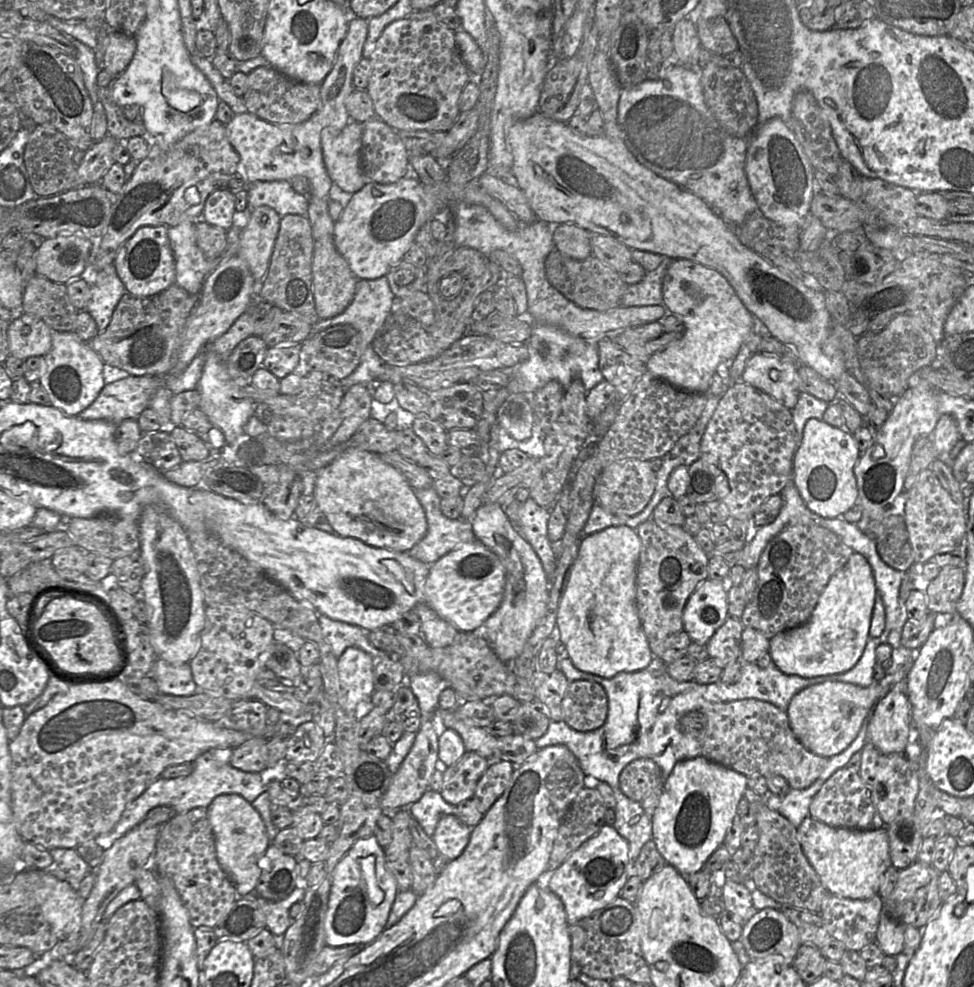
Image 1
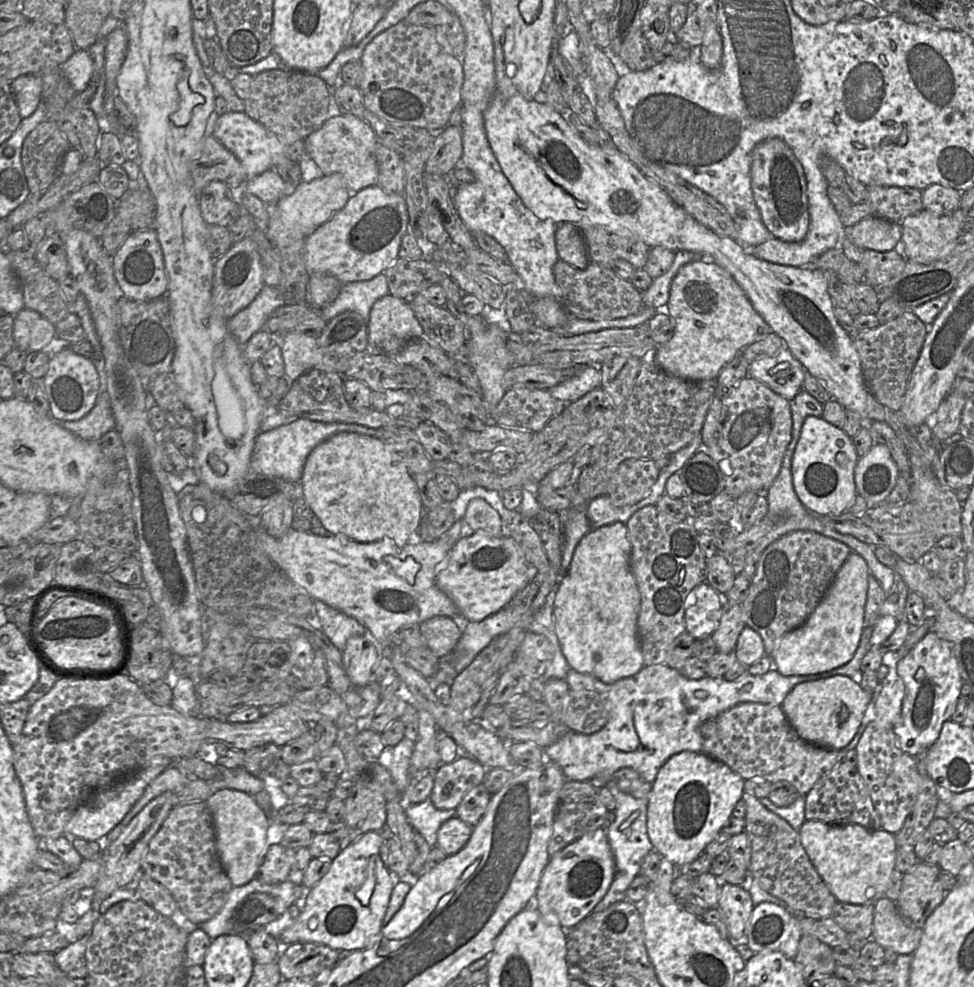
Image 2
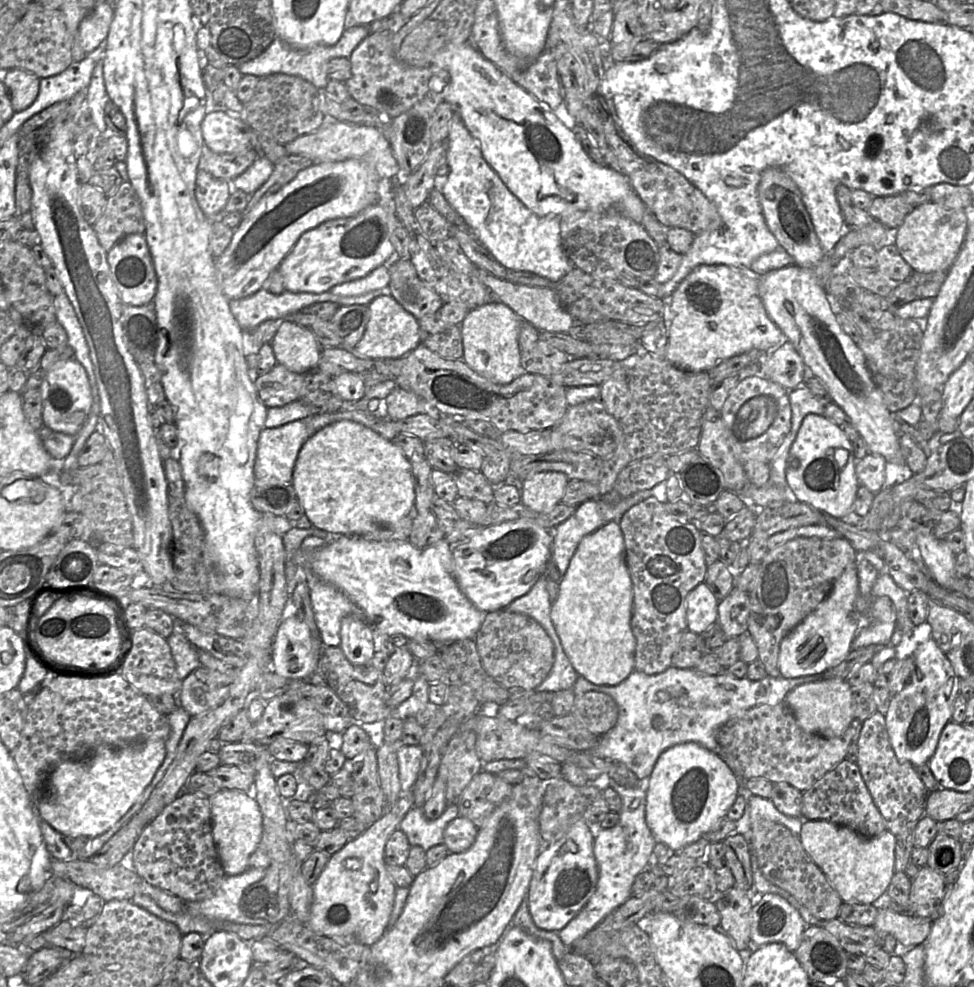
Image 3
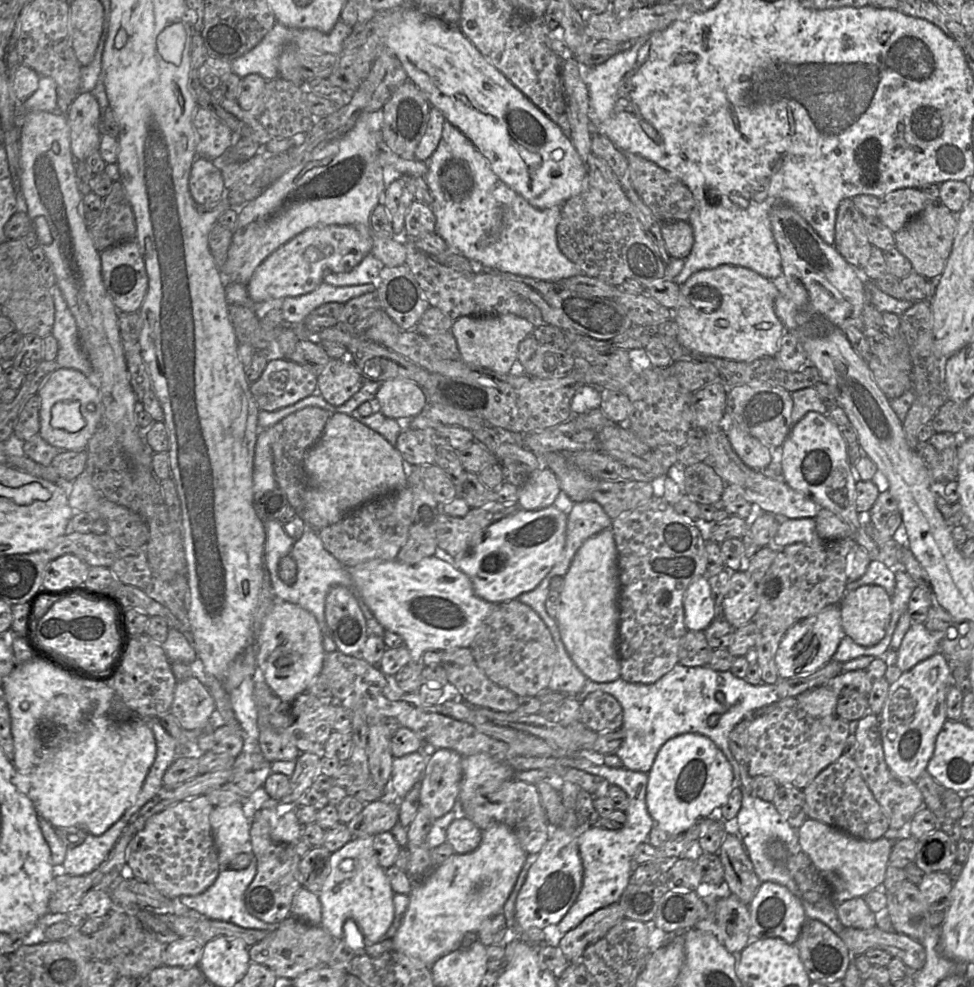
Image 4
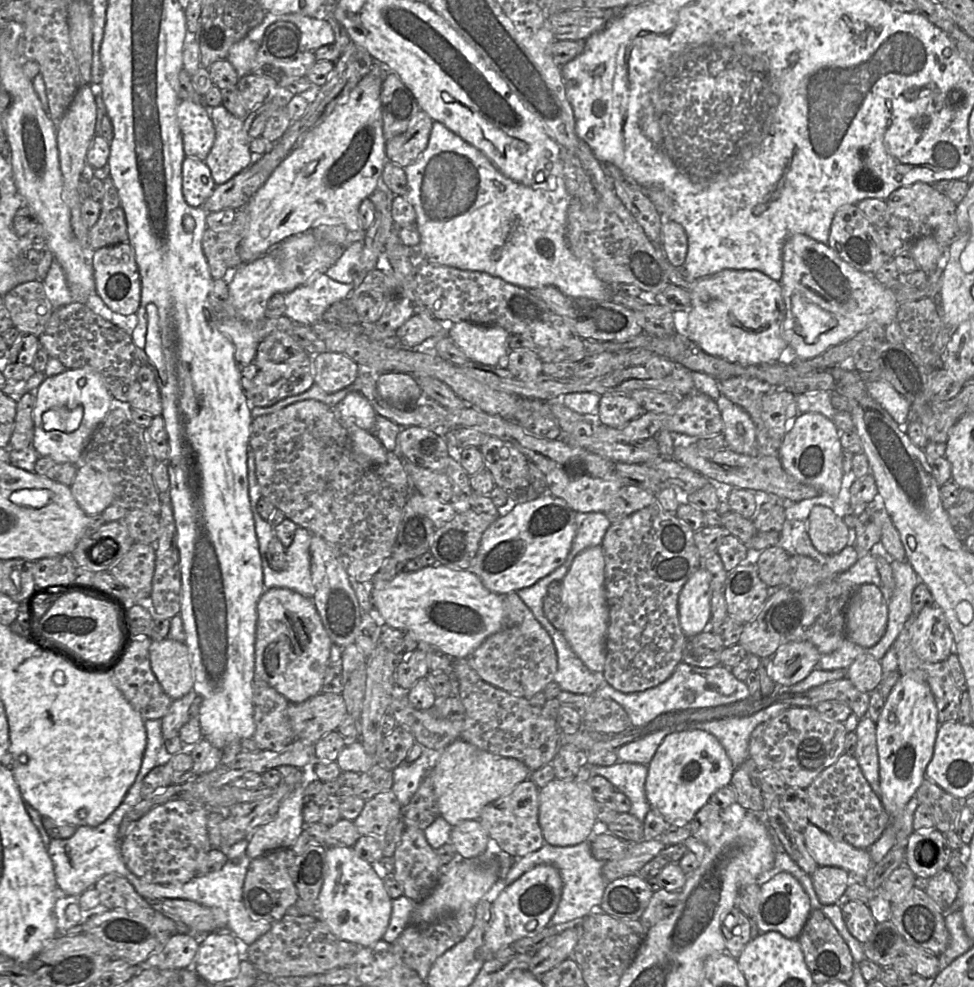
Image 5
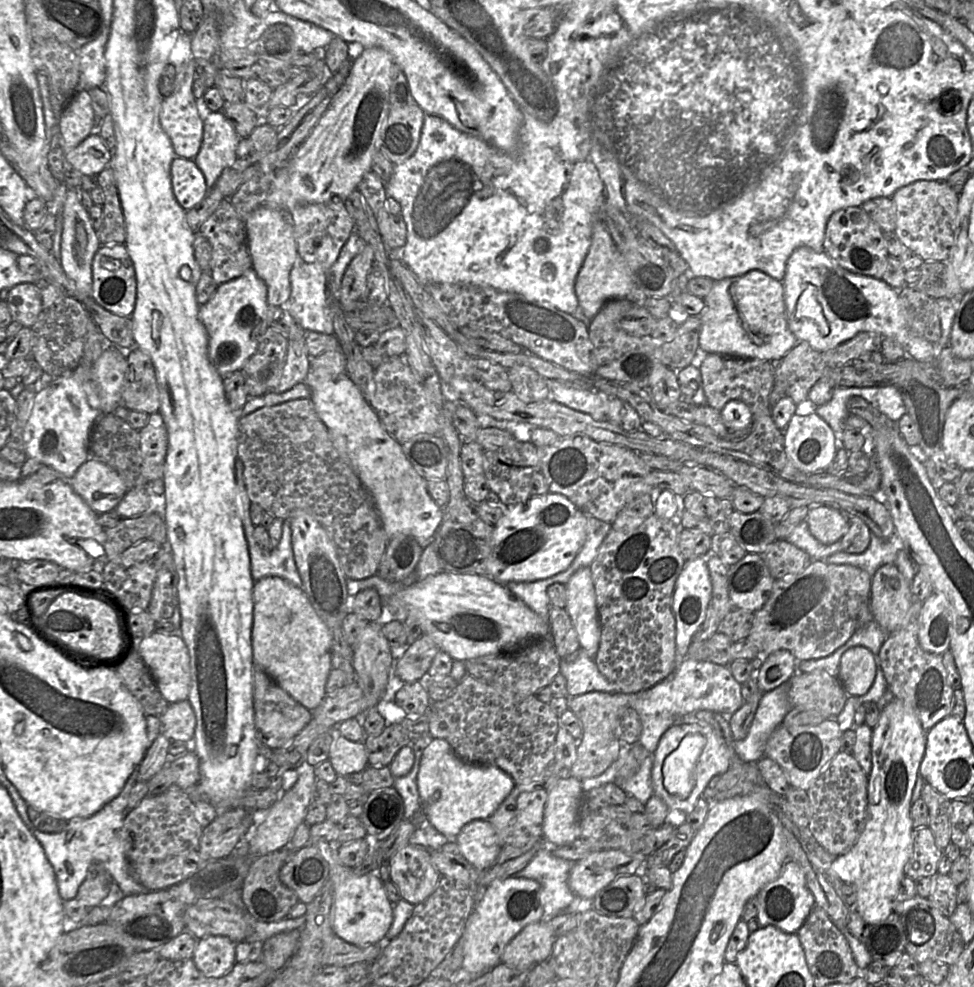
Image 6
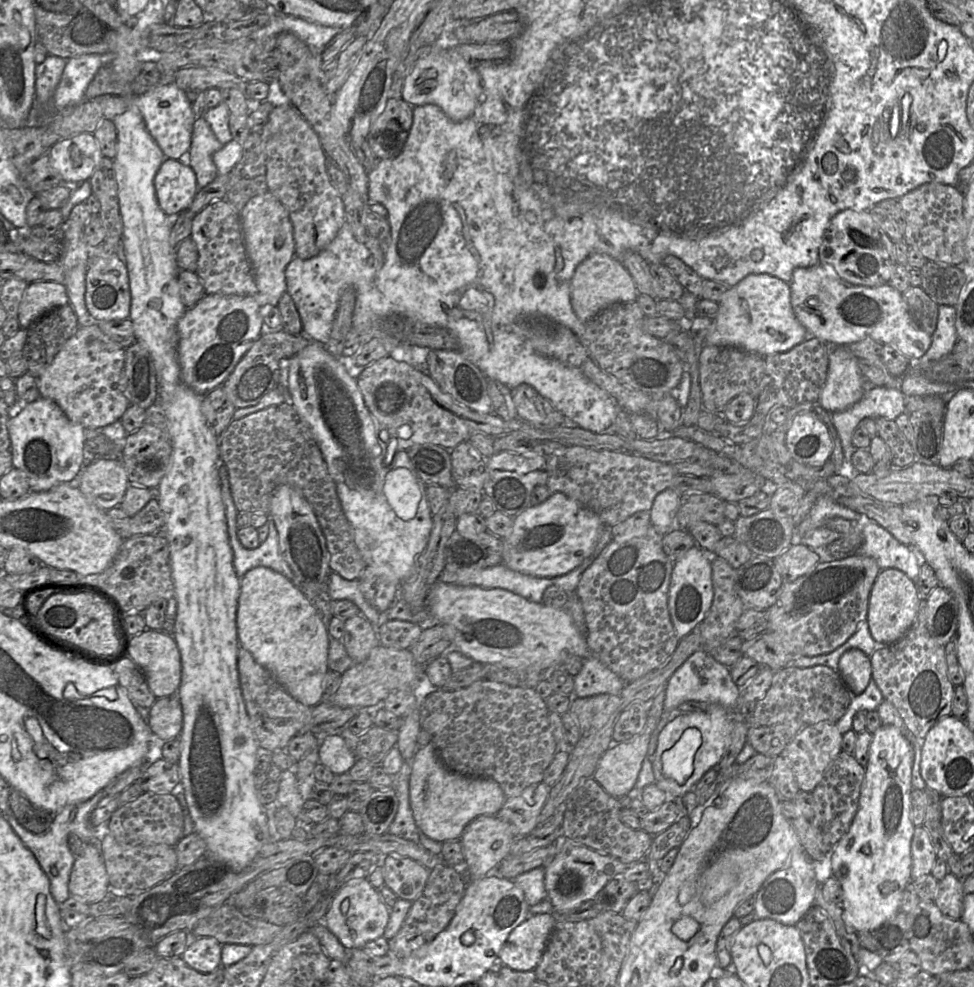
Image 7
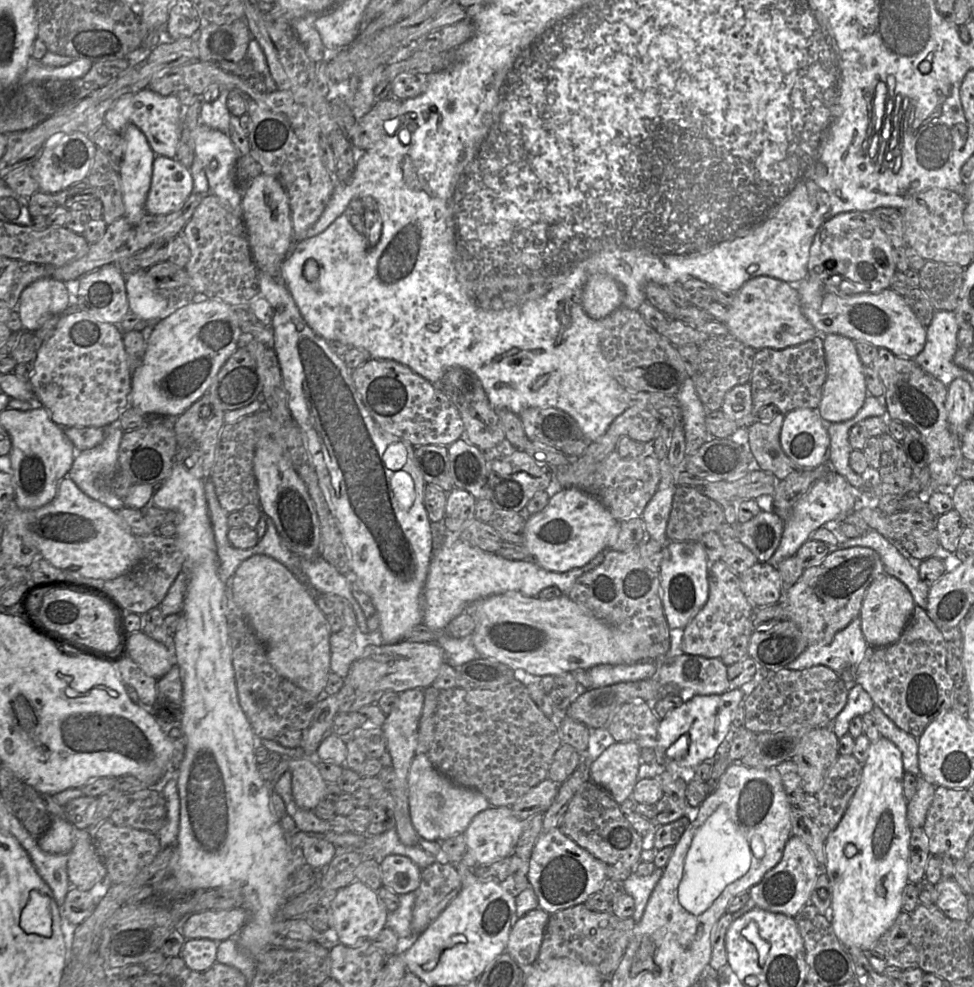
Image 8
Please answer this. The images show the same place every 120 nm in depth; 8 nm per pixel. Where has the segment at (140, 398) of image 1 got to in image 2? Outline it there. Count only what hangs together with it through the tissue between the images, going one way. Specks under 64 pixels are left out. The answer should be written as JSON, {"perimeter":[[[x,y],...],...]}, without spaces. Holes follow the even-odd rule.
{"perimeter":[[[99,393],[93,408],[81,419],[56,422],[83,440],[98,442],[105,433],[115,429],[108,393]]]}

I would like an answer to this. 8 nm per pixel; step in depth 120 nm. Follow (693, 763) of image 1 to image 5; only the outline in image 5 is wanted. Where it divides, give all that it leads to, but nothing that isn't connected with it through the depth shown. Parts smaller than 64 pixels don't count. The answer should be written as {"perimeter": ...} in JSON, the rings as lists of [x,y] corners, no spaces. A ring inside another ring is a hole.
{"perimeter":[[[693,729],[671,733],[648,765],[647,800],[669,825],[690,823],[712,794],[730,785],[734,769],[722,745],[708,732]]]}

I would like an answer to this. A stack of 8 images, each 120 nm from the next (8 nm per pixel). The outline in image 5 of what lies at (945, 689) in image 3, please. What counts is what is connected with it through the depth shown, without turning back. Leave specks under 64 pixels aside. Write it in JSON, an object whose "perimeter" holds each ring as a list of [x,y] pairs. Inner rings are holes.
{"perimeter":[[[900,675],[876,722],[880,801],[891,820],[900,814],[925,777],[939,727],[937,707],[929,686],[919,677]]]}

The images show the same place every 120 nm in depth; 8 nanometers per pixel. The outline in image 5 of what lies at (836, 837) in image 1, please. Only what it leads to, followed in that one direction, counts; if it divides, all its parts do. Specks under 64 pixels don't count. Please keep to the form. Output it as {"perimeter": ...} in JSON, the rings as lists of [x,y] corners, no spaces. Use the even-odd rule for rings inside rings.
{"perimeter":[[[811,823],[803,830],[803,835],[805,845],[818,866],[842,868],[849,873],[851,879],[853,879],[852,881],[862,882],[874,864],[867,849],[855,848],[846,842],[836,840]]]}

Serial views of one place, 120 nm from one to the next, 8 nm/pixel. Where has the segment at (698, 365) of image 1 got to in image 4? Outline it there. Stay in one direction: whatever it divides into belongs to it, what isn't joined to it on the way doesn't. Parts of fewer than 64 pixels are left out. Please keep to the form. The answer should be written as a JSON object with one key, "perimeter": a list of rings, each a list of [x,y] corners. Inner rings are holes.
{"perimeter":[[[734,265],[694,273],[680,286],[678,304],[673,310],[680,344],[699,356],[737,362],[775,356],[785,327],[775,312],[779,288],[773,281]]]}

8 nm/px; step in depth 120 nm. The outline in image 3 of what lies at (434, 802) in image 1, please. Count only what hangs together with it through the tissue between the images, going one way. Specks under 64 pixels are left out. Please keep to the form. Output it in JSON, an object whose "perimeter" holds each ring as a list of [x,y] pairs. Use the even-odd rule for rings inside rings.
{"perimeter":[[[448,804],[442,815],[429,820],[422,807],[413,807],[400,822],[399,829],[406,835],[411,846],[420,846],[425,851],[443,844],[443,833],[450,821],[459,816],[456,804]]]}

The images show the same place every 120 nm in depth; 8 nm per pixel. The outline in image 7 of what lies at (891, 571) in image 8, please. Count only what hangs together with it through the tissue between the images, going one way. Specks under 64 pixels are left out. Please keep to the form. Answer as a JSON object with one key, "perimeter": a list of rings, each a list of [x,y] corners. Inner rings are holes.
{"perimeter":[[[862,516],[862,522],[864,541],[861,546],[854,551],[835,554],[827,554],[823,547],[812,549],[821,556],[822,561],[820,562],[830,562],[852,555],[860,555],[875,560],[881,570],[895,568],[904,572],[912,581],[916,580],[921,566],[911,547],[899,542],[874,520]]]}

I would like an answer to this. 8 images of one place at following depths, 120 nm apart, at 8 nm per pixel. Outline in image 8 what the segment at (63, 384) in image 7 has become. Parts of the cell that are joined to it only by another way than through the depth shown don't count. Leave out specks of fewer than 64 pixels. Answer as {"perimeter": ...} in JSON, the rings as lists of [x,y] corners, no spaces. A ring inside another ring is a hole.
{"perimeter":[[[80,310],[68,311],[60,320],[55,333],[37,351],[33,361],[33,372],[30,378],[30,386],[34,396],[41,406],[47,409],[51,419],[61,427],[103,427],[117,425],[120,416],[130,406],[131,374],[127,354],[124,348],[123,334],[116,324],[98,321],[96,318]]]}

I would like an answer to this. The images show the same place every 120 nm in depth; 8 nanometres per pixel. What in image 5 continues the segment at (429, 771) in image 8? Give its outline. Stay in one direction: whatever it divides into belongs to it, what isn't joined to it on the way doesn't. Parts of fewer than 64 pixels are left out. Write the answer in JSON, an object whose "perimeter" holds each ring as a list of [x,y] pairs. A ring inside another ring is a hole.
{"perimeter":[[[462,739],[452,742],[437,754],[430,769],[439,815],[452,827],[465,820],[479,819],[487,804],[509,795],[530,774],[529,768],[520,760],[481,750]]]}

